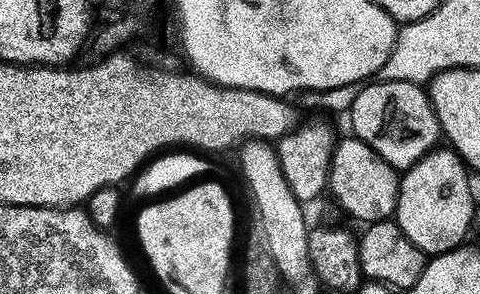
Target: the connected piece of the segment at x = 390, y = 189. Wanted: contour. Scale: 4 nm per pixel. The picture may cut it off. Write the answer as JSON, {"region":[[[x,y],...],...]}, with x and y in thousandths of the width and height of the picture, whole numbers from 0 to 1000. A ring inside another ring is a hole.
{"region":[[[704,469],[702,500],[694,514],[685,565],[683,660],[694,660],[696,684],[731,741],[746,745],[752,765],[808,748],[827,711],[829,585],[752,473],[725,469]]]}

